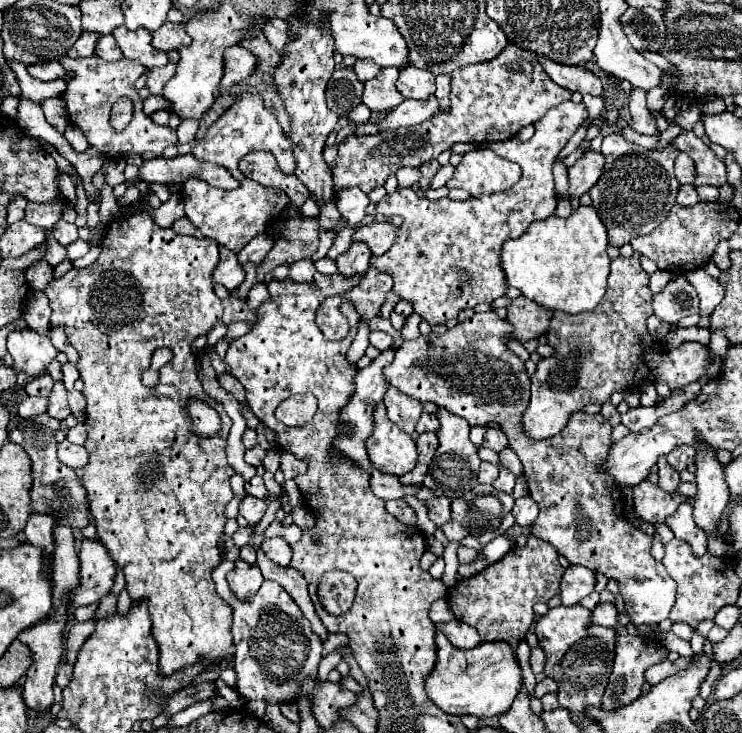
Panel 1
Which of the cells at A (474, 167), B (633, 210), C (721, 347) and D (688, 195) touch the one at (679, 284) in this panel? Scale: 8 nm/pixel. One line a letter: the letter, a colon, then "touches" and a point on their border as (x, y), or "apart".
A: apart
B: apart
C: apart
D: apart

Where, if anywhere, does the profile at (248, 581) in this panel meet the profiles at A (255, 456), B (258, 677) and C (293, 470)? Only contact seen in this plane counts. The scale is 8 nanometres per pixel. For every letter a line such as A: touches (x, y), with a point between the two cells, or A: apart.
A: apart
B: touches (231, 590)
C: apart

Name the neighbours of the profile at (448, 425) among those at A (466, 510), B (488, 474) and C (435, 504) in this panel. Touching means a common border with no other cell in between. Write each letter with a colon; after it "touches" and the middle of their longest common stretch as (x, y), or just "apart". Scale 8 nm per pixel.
A: touches (465, 492)
B: touches (478, 472)
C: touches (434, 492)

